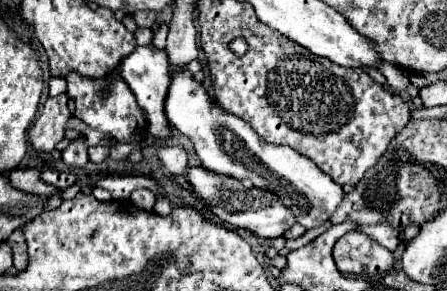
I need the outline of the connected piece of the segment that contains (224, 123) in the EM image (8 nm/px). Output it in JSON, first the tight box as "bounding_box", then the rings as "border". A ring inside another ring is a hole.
{"bounding_box":[165,70,345,230],"border":[[[189,70],[173,72],[171,86],[165,98],[165,116],[171,128],[187,134],[195,142],[195,152],[201,164],[205,166],[205,170],[231,176],[237,180],[249,178],[255,188],[277,194],[281,202],[293,212],[295,220],[307,230],[325,224],[345,200],[343,186],[339,186],[333,178],[321,172],[313,160],[303,158],[301,154],[293,152],[289,146],[273,146],[263,142],[263,138],[259,138],[249,126],[245,126],[241,118],[233,114],[225,114],[225,110],[215,106],[209,100],[205,88],[193,80],[193,74]],[[255,162],[267,168],[269,178],[263,178],[255,170]]]}

